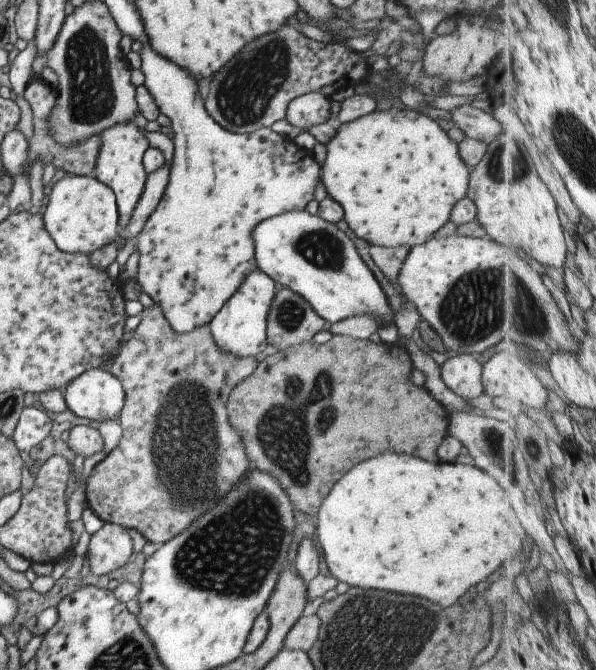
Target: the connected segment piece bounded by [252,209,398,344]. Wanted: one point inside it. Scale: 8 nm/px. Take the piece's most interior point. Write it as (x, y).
(312, 257)

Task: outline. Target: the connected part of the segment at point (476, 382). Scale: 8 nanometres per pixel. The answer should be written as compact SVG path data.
M472 353L457 354L440 366L441 380L461 399L474 400L483 393L483 359Z

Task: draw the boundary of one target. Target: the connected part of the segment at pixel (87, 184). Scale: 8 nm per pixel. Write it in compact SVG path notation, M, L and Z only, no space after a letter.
M59 174L52 182L50 202L43 222L52 241L68 254L90 256L118 237L119 220L115 195L106 184L86 175Z

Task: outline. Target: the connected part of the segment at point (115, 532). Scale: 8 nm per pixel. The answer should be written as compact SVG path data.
M105 523L96 534L91 534L86 557L90 562L90 571L96 576L110 574L126 565L132 555L133 540L125 527Z

